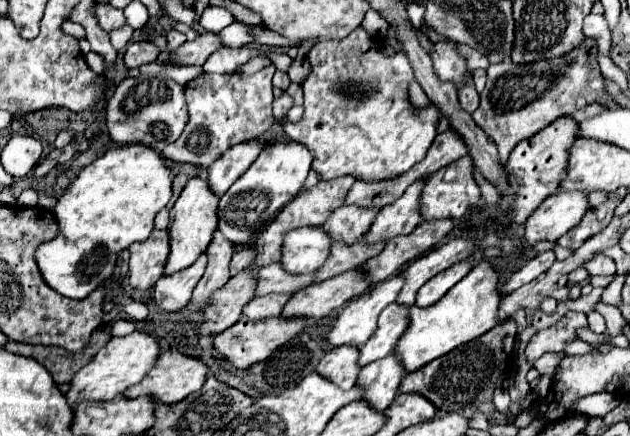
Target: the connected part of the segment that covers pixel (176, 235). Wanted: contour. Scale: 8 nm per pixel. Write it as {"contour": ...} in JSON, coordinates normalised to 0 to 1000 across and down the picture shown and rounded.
{"contour":[[[308,406],[298,415],[298,424],[292,429],[289,447],[283,452],[283,461],[276,466],[276,475],[270,479],[270,585],[263,594],[260,608],[260,631],[273,631],[279,622],[289,622],[295,612],[302,612],[314,585],[321,585],[337,548],[337,534],[343,530],[346,516],[346,461],[349,452],[343,452],[333,433],[327,411],[321,406]]]}

